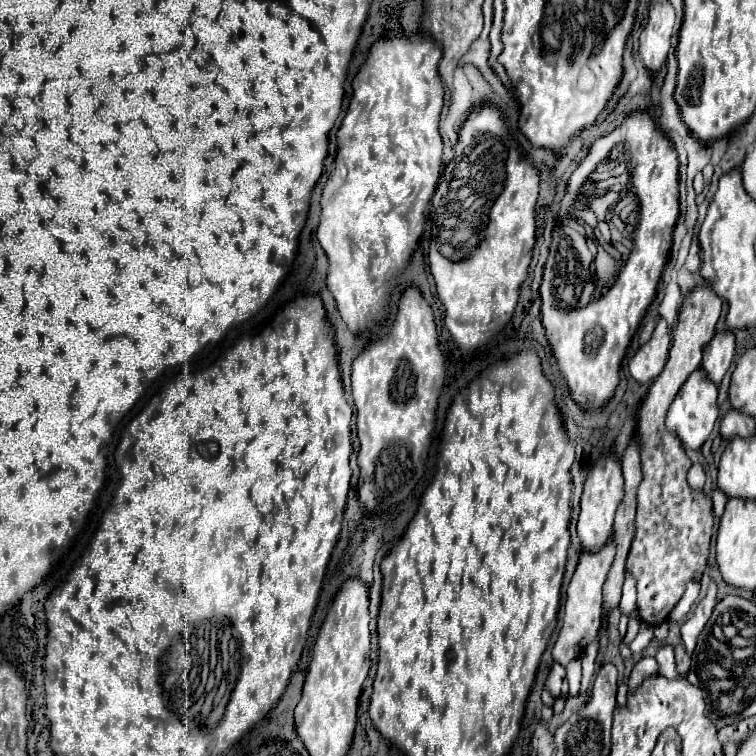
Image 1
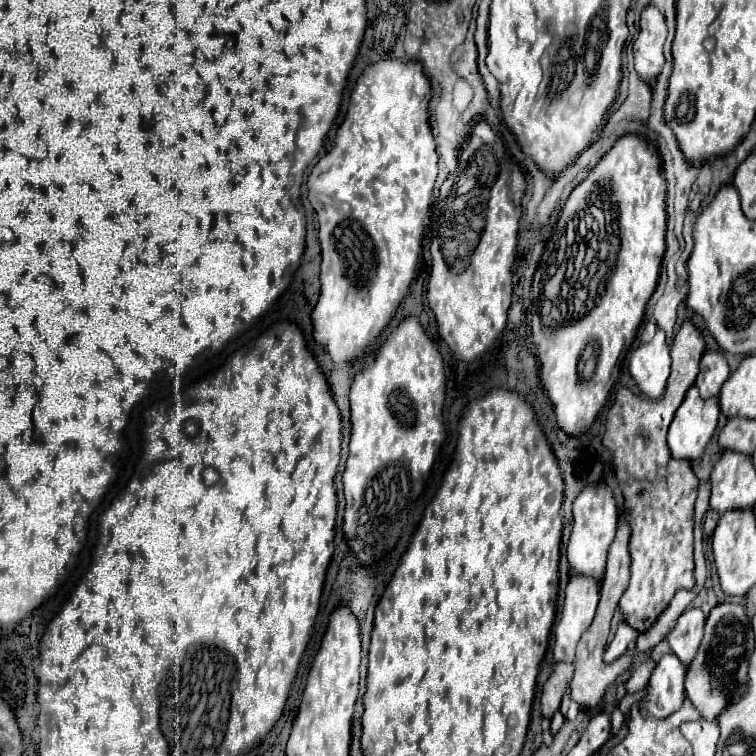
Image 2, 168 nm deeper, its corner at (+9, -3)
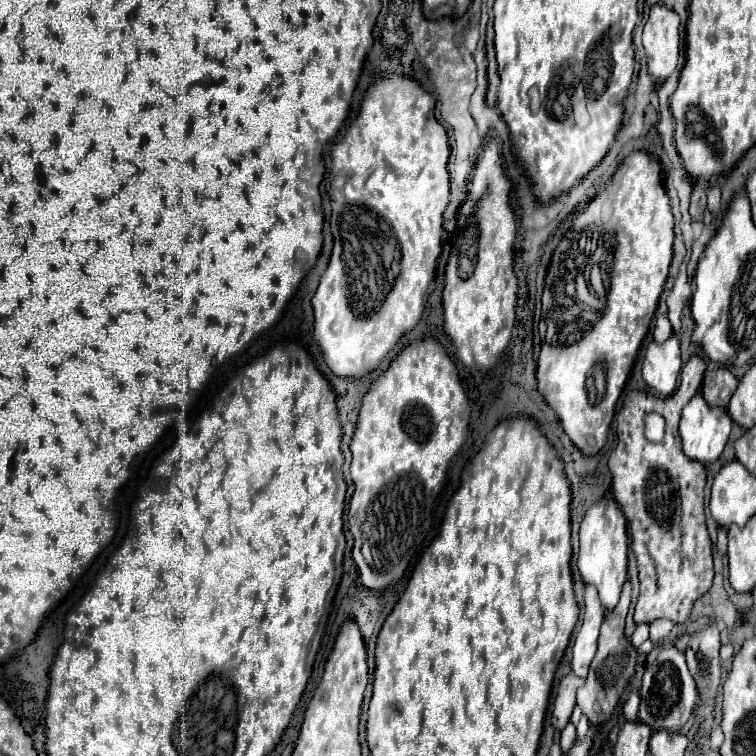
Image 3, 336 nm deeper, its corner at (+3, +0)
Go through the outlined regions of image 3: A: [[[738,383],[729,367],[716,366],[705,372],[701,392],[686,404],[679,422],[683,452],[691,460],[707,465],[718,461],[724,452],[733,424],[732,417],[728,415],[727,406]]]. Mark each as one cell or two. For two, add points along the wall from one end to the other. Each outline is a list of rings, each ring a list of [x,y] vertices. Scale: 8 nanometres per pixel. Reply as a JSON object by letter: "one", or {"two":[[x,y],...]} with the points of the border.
{"A":{"two":[[701,392],[703,399],[711,406],[726,409]]}}

